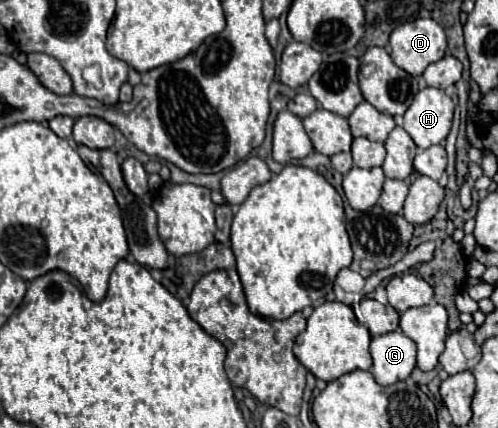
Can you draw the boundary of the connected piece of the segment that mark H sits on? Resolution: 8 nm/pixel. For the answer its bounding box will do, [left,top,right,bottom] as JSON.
[403,88,453,148]

